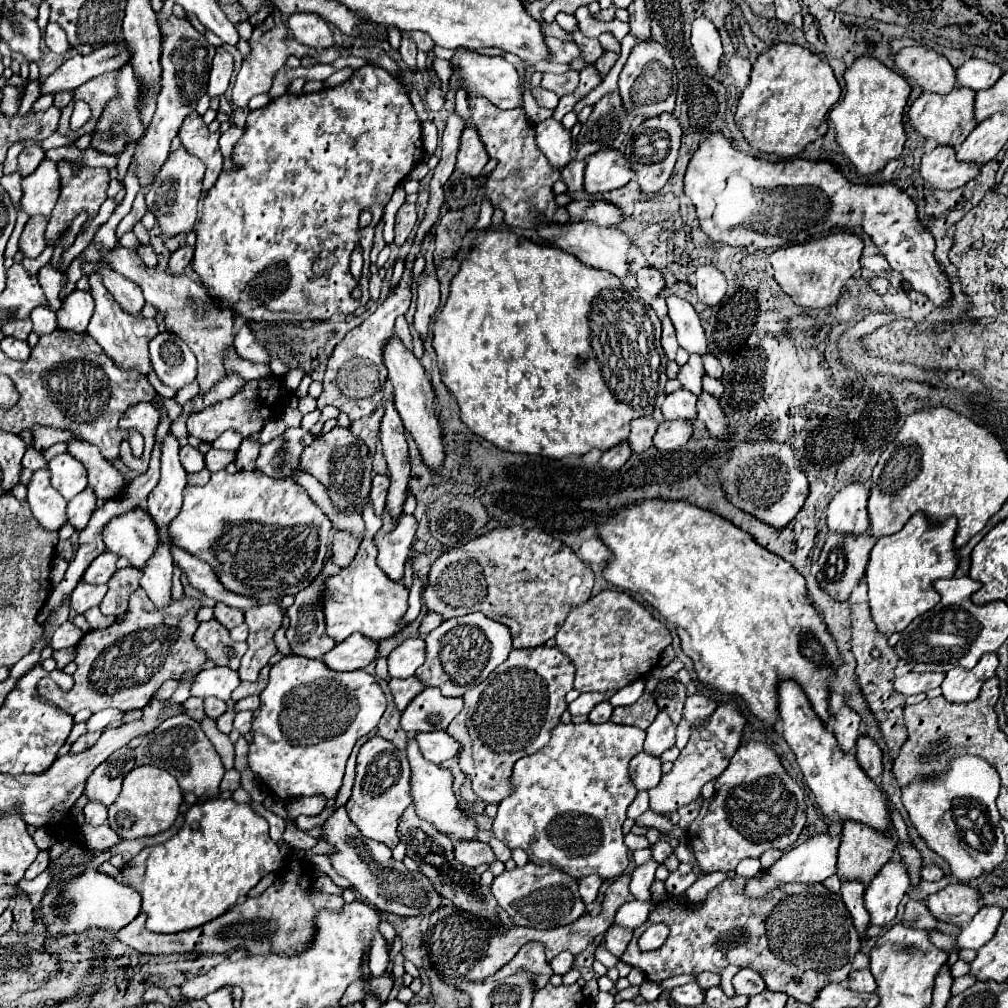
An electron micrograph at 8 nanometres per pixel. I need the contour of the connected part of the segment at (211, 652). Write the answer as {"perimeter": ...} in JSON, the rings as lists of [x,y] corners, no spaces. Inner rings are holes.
{"perimeter":[[[211,619],[211,621],[205,621],[199,625],[195,643],[197,643],[197,647],[201,647],[207,653],[207,657],[211,661],[215,661],[217,665],[231,667],[231,669],[239,667],[239,659],[245,653],[245,643],[235,643],[229,637],[229,631],[225,627],[221,627],[221,623],[217,623],[217,619]],[[229,655],[237,655],[235,665],[229,663]]]}

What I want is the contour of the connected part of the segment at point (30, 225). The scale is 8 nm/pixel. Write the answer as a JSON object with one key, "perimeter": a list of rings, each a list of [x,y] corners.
{"perimeter":[[[37,215],[37,217],[27,221],[27,225],[23,229],[23,235],[19,239],[19,249],[21,249],[21,253],[25,257],[35,259],[45,249],[45,237],[43,237],[45,223],[47,223],[47,219],[41,217],[41,215]]]}

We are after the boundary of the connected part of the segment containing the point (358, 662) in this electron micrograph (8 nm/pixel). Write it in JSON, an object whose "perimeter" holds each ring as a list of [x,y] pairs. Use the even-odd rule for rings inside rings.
{"perimeter":[[[361,635],[337,643],[329,653],[323,655],[323,663],[333,671],[357,671],[367,667],[377,657],[377,643]]]}

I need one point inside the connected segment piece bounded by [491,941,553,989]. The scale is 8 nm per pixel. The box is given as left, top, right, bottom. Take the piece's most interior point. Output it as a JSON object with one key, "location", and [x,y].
{"location":[531,956]}

